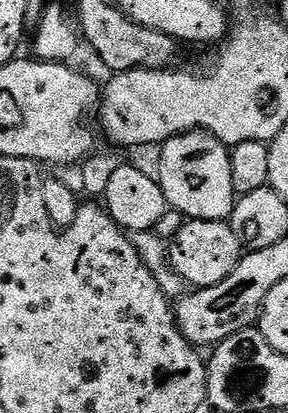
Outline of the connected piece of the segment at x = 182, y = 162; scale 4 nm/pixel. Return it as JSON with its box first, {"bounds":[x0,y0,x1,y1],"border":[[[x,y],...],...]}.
{"bounds":[159,131,235,221],"border":[[[204,131],[179,133],[160,146],[161,173],[159,180],[161,190],[167,199],[169,208],[177,209],[190,221],[223,221],[233,214],[235,194],[231,187],[230,146],[223,144],[215,135]]]}

